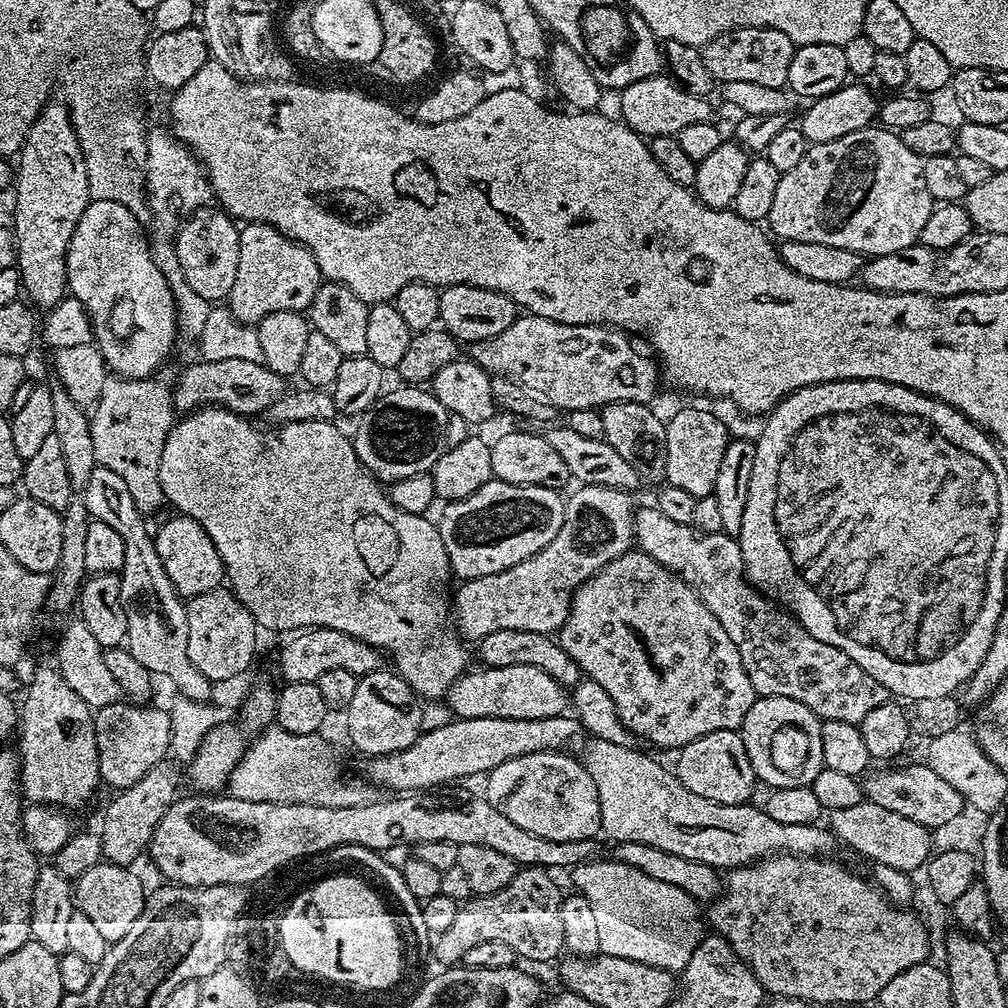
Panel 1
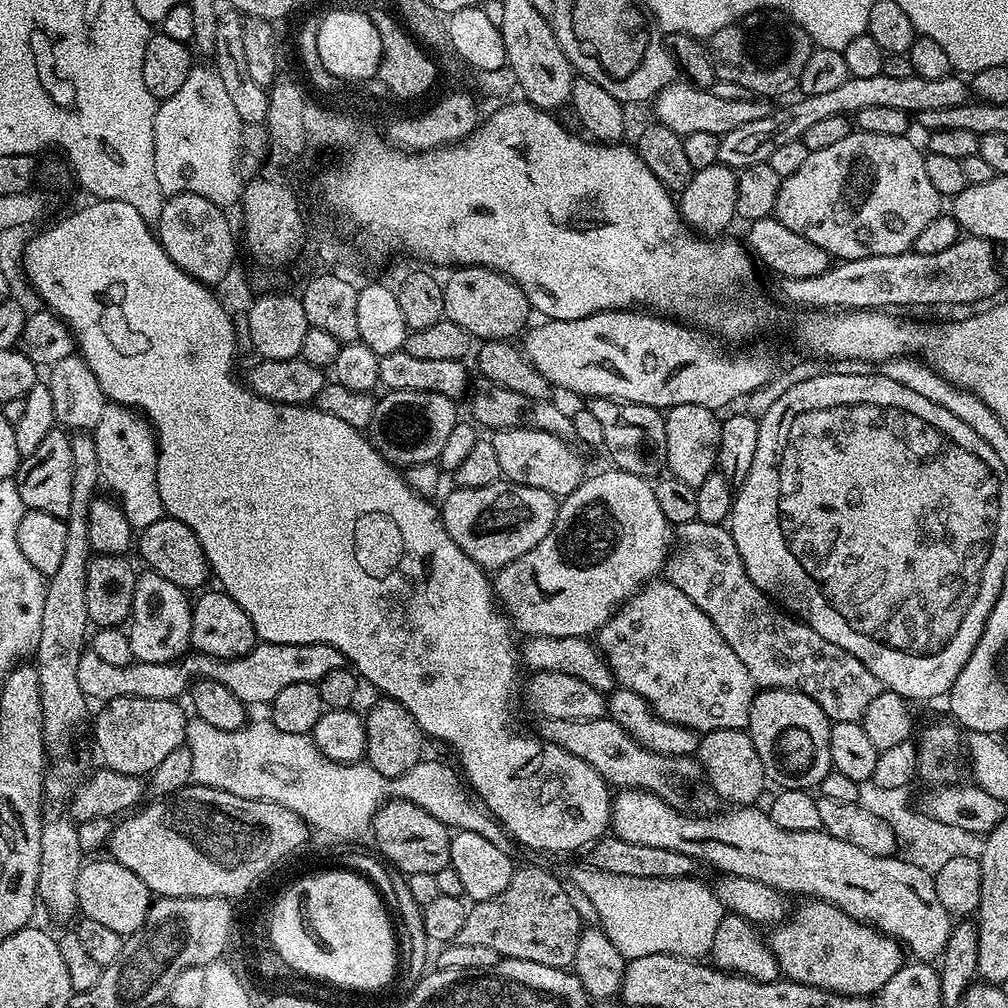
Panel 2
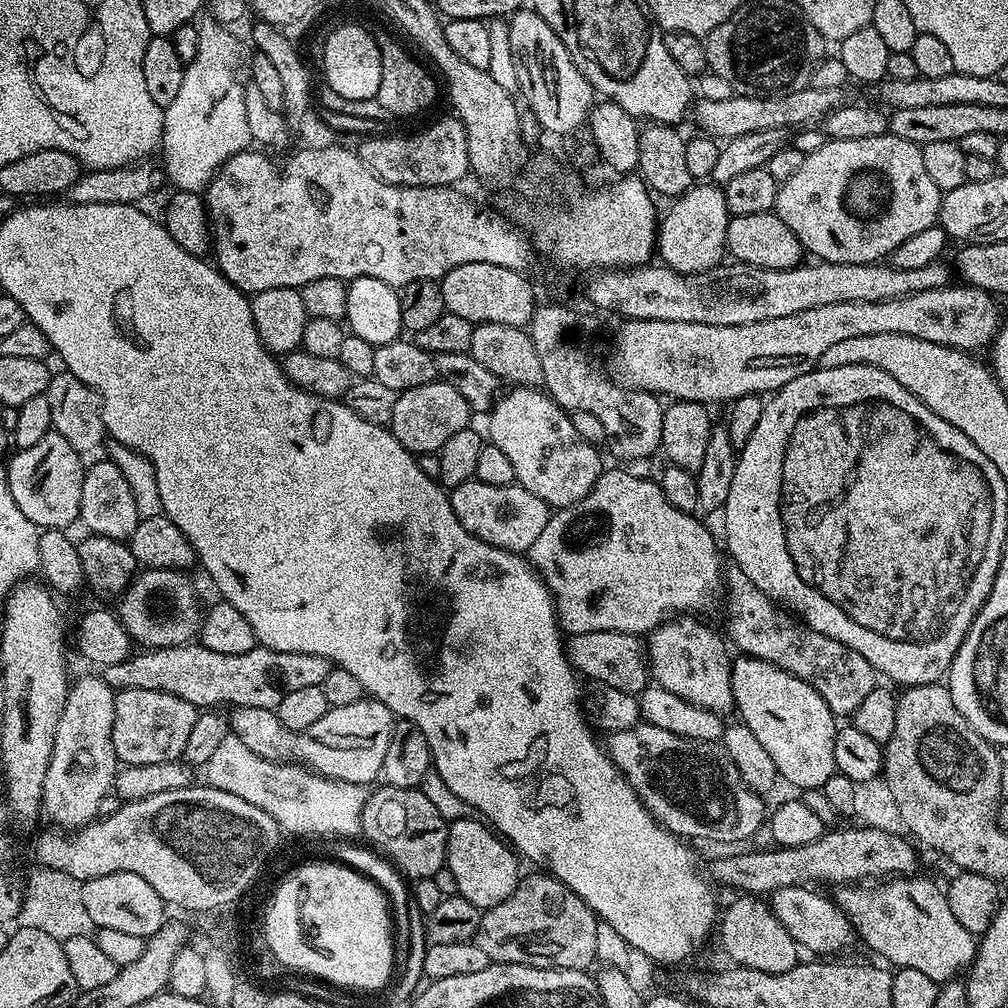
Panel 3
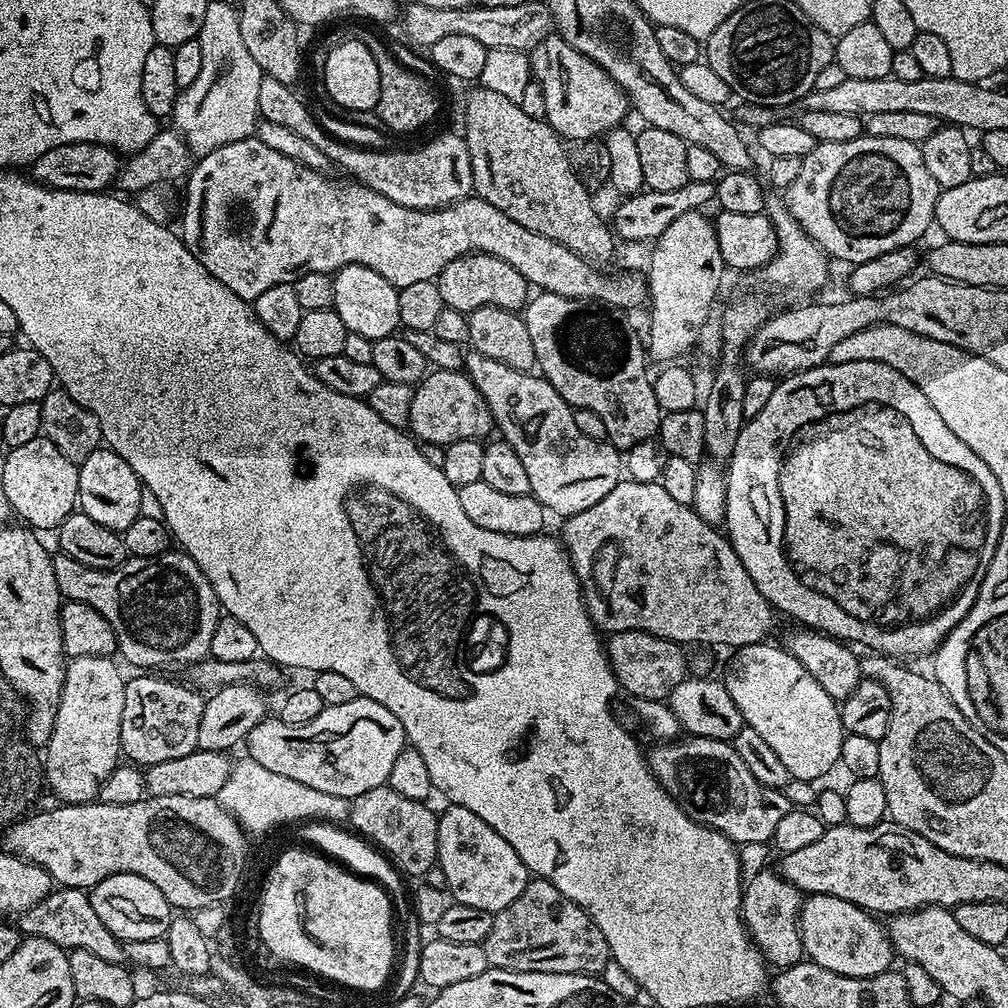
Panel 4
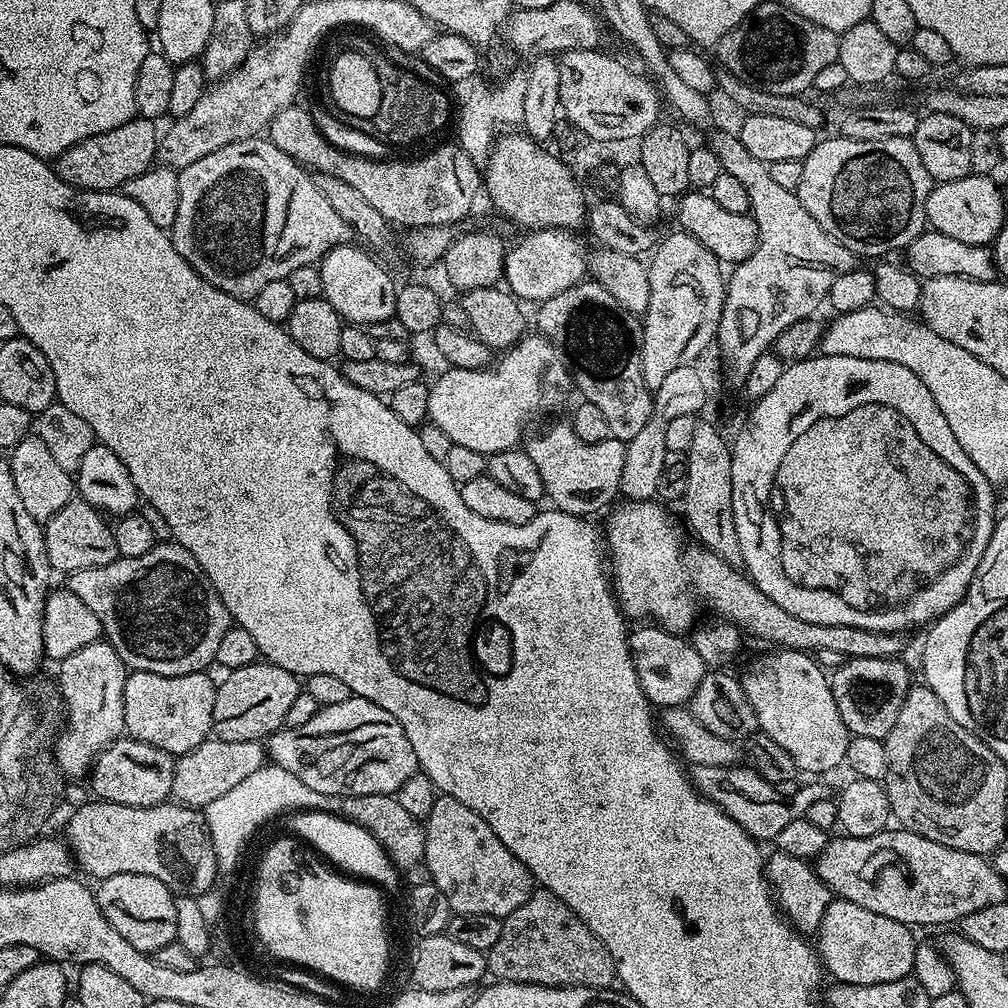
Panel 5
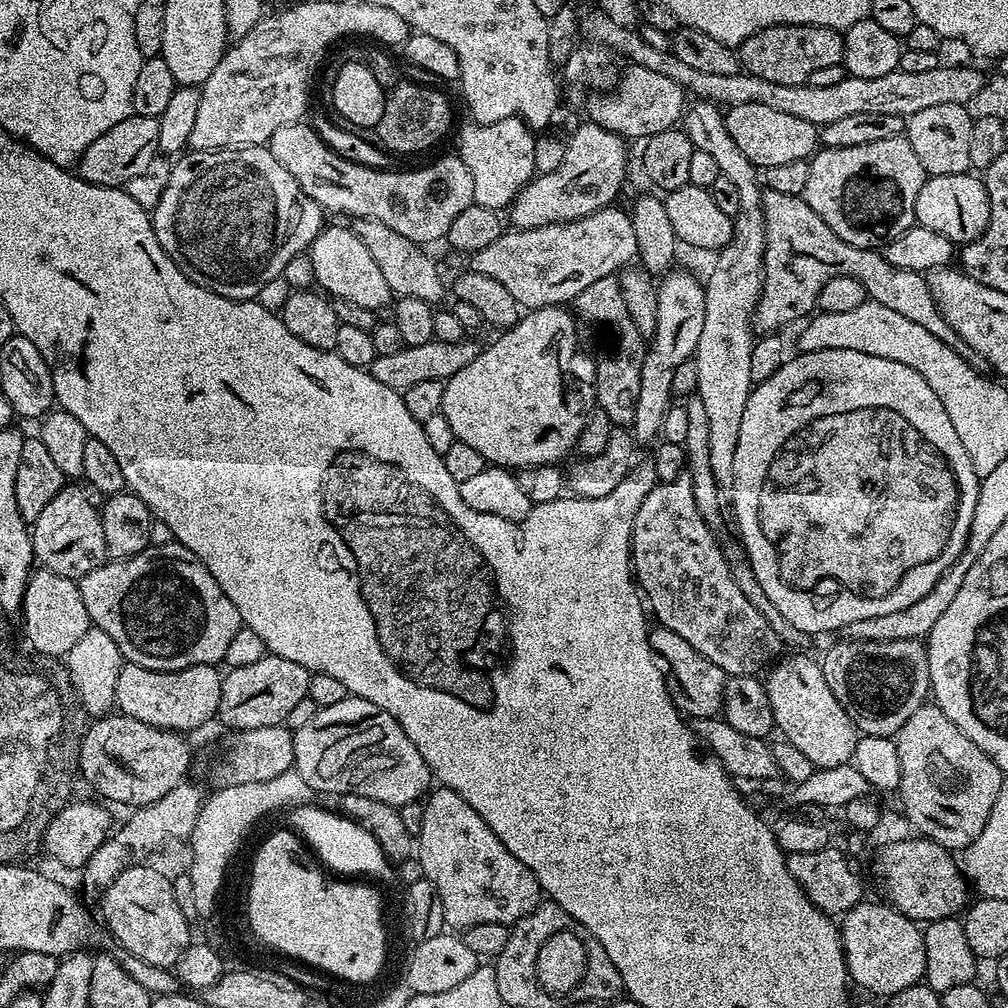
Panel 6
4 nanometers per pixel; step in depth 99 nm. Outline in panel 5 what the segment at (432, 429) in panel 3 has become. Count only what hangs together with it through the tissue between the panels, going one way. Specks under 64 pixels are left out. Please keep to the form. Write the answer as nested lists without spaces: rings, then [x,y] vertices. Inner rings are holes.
[[[525,334],[511,350],[505,351],[504,356],[495,361],[494,366],[486,368],[475,368],[474,370],[466,370],[465,368],[449,367],[448,372],[444,372],[436,381],[431,381],[428,389],[428,420],[434,426],[438,426],[438,430],[444,431],[450,438],[452,444],[458,446],[466,446],[469,450],[478,450],[485,458],[493,456],[498,450],[506,450],[507,448],[515,448],[521,443],[522,437],[525,435],[524,423],[527,422],[528,416],[535,414],[539,408],[560,408],[568,400],[568,391],[571,393],[574,388],[574,377],[570,371],[570,365],[564,354],[548,339],[547,336],[539,334]]]

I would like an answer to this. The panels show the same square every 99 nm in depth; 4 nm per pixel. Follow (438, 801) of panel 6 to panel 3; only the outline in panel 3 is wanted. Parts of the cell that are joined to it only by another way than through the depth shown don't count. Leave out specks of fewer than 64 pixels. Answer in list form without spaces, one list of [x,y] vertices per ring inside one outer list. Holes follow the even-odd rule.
[[[465,818],[448,824],[446,867],[454,874],[458,895],[474,902],[476,908],[493,908],[498,902],[506,902],[521,882],[520,864],[521,857],[483,819]]]

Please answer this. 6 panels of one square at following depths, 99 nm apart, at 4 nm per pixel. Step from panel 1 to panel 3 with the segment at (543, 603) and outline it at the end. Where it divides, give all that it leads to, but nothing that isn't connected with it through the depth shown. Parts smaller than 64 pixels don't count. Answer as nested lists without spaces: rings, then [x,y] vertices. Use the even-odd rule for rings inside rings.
[[[616,468],[613,472],[608,472],[608,470],[601,471],[600,478],[595,486],[592,487],[592,492],[586,494],[586,498],[582,498],[578,502],[574,502],[570,506],[565,508],[555,509],[549,515],[548,521],[546,522],[546,530],[542,530],[542,534],[538,534],[538,542],[534,542],[534,546],[530,546],[526,553],[526,559],[529,564],[532,565],[533,569],[538,573],[541,580],[548,585],[548,590],[552,594],[552,599],[556,605],[556,619],[559,620],[561,629],[568,634],[586,634],[587,632],[593,632],[594,630],[614,630],[615,632],[630,632],[633,634],[647,634],[659,628],[661,624],[679,617],[681,614],[700,614],[696,612],[704,612],[716,599],[720,596],[720,588],[722,592],[722,568],[720,572],[720,552],[722,556],[722,548],[716,545],[716,540],[712,537],[712,532],[699,520],[699,515],[693,514],[691,512],[683,512],[678,510],[677,507],[672,506],[666,500],[665,495],[663,494],[662,489],[659,486],[659,483],[655,479],[652,480],[643,480],[640,476],[635,476],[632,472],[623,472],[622,469]]]

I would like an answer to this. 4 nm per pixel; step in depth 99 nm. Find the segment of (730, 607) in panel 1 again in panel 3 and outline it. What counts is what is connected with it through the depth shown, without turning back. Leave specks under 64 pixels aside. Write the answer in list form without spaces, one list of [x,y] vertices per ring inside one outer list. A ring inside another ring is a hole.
[[[732,566],[729,569],[726,572],[726,588],[732,591],[732,621],[728,624],[727,639],[734,648],[736,643],[737,653],[765,660],[802,678],[802,682],[814,686],[814,690],[822,694],[826,706],[830,706],[837,718],[851,717],[866,694],[877,687],[876,669],[866,662],[866,658],[862,658],[862,654],[858,654],[858,650],[850,650],[850,646],[842,646],[842,642],[834,642],[834,638],[818,634],[818,630],[801,622],[776,601],[762,594],[762,590],[758,590],[758,586],[754,586],[740,568]]]

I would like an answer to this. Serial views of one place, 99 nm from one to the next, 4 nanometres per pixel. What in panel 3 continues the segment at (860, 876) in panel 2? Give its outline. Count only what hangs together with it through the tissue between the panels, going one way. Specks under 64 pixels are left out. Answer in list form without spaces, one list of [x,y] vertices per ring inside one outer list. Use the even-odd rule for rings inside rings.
[[[905,874],[883,882],[840,886],[835,889],[834,901],[848,916],[855,935],[861,941],[864,939],[865,946],[877,952],[881,961],[889,960],[884,962],[896,970],[919,970],[943,986],[957,979],[975,960],[978,940],[954,918],[945,889],[920,875]]]

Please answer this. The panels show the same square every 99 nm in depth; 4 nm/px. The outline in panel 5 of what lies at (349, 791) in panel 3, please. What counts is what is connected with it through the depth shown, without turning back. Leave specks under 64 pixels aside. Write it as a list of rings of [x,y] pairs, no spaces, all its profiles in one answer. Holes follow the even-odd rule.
[[[271,762],[265,763],[264,767],[254,770],[250,778],[238,782],[234,790],[222,794],[222,798],[214,798],[214,802],[202,809],[204,823],[208,825],[208,833],[214,846],[216,862],[222,862],[224,867],[233,865],[237,849],[241,848],[241,841],[252,831],[253,825],[264,820],[269,813],[287,808],[336,814],[341,811],[341,797],[318,794],[318,790],[310,790],[310,786],[306,786],[302,778],[290,774],[290,770],[282,770],[282,766]]]

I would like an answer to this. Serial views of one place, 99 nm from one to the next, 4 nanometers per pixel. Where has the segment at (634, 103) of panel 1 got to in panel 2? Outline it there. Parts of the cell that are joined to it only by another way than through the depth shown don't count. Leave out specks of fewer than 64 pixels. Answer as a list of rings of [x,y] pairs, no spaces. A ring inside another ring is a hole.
[[[673,82],[667,84],[658,93],[654,101],[655,119],[662,126],[674,130],[680,136],[686,134],[714,134],[724,136],[730,130],[738,130],[738,126],[746,122],[755,122],[758,118],[766,118],[770,111],[769,101],[764,98],[718,98],[707,88],[697,88],[689,82]]]

